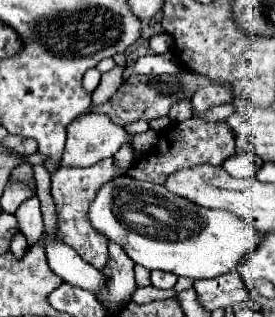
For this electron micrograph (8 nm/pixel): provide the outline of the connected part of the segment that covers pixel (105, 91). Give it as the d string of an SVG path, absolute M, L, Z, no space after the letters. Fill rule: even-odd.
M116 65L108 73L104 73L100 85L92 93L92 105L100 105L100 103L108 101L116 93L116 87L120 87L122 75L124 75L124 67L120 67L120 65Z

